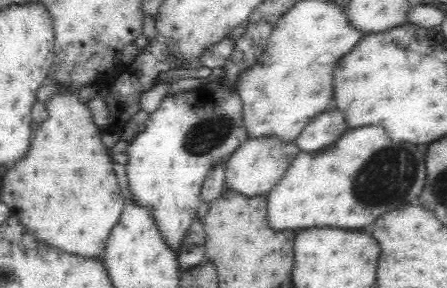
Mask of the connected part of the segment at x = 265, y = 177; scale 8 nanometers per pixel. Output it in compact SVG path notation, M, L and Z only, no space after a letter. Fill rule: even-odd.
M247 139L226 159L224 190L246 199L259 198L260 195L266 197L284 175L289 163L292 163L298 152L294 143L282 145L275 139Z

